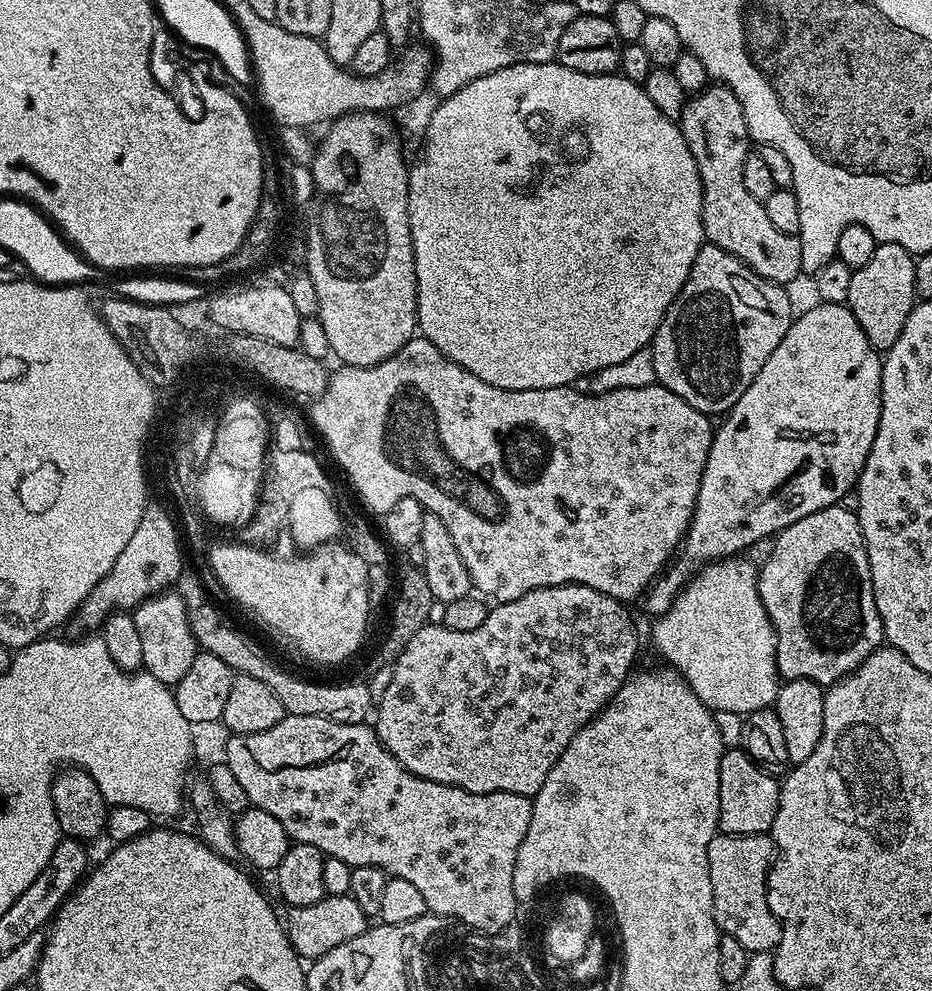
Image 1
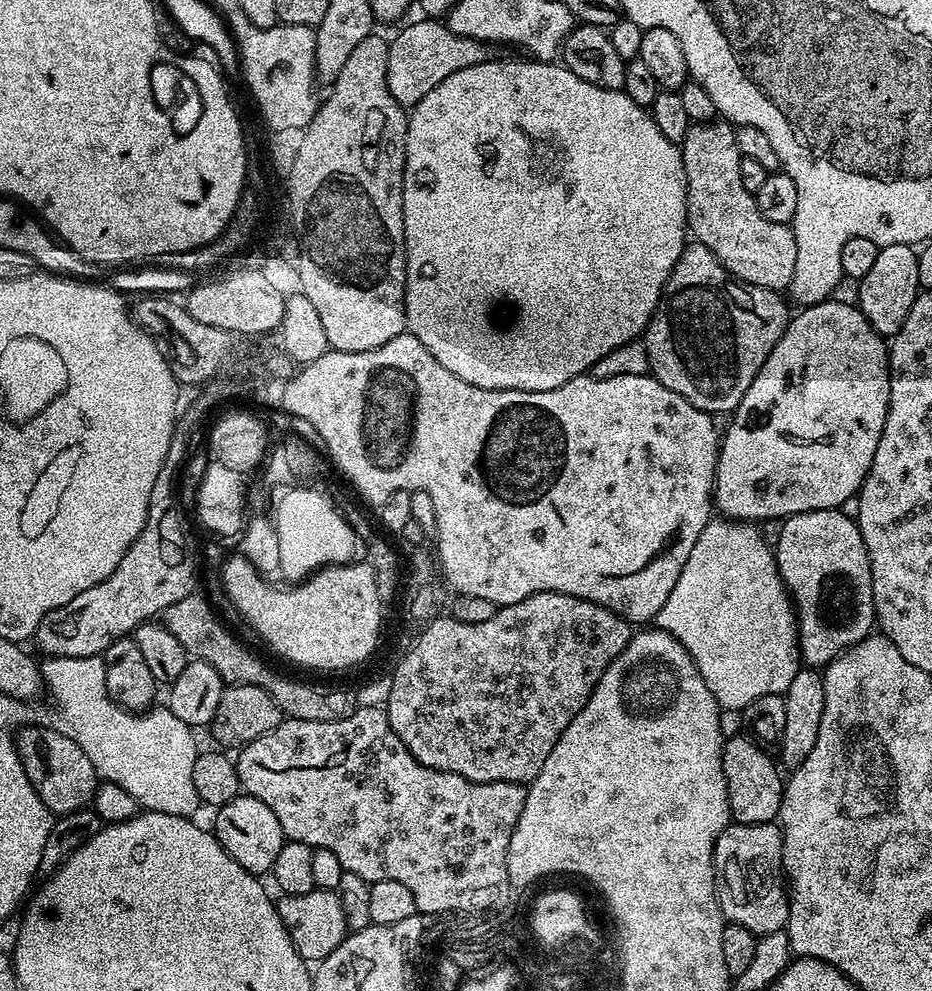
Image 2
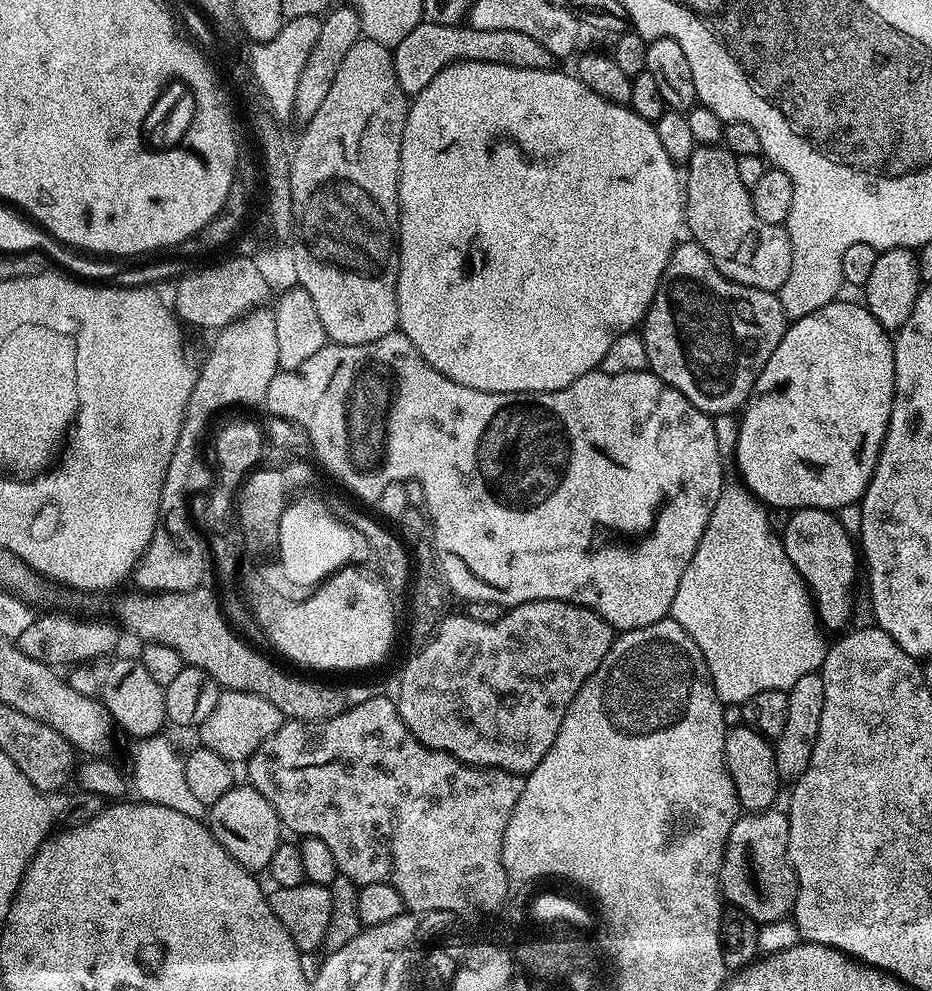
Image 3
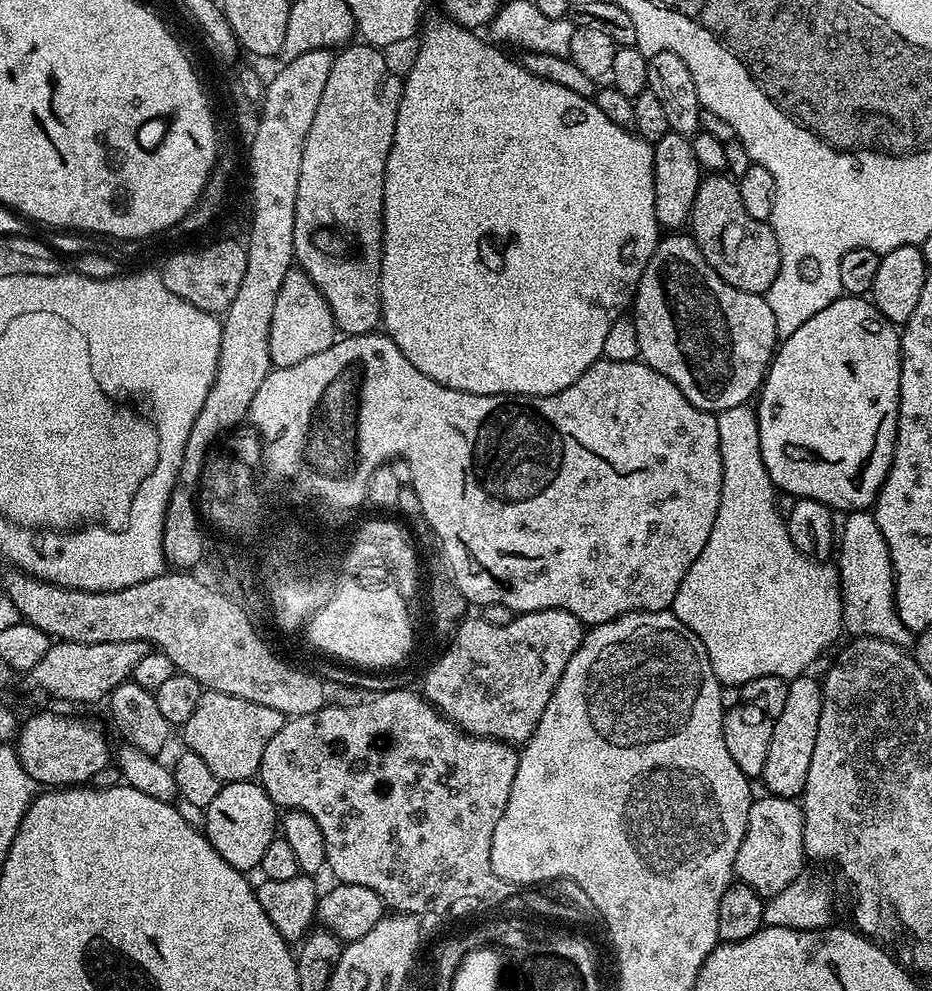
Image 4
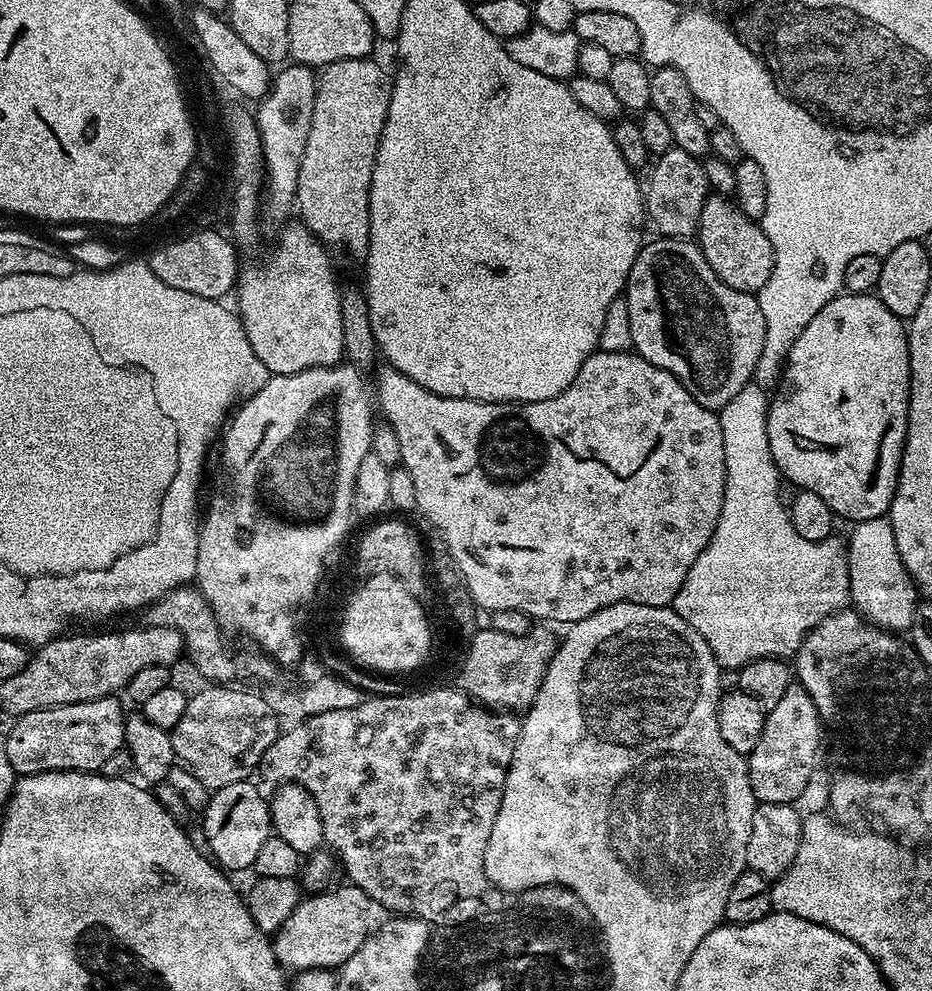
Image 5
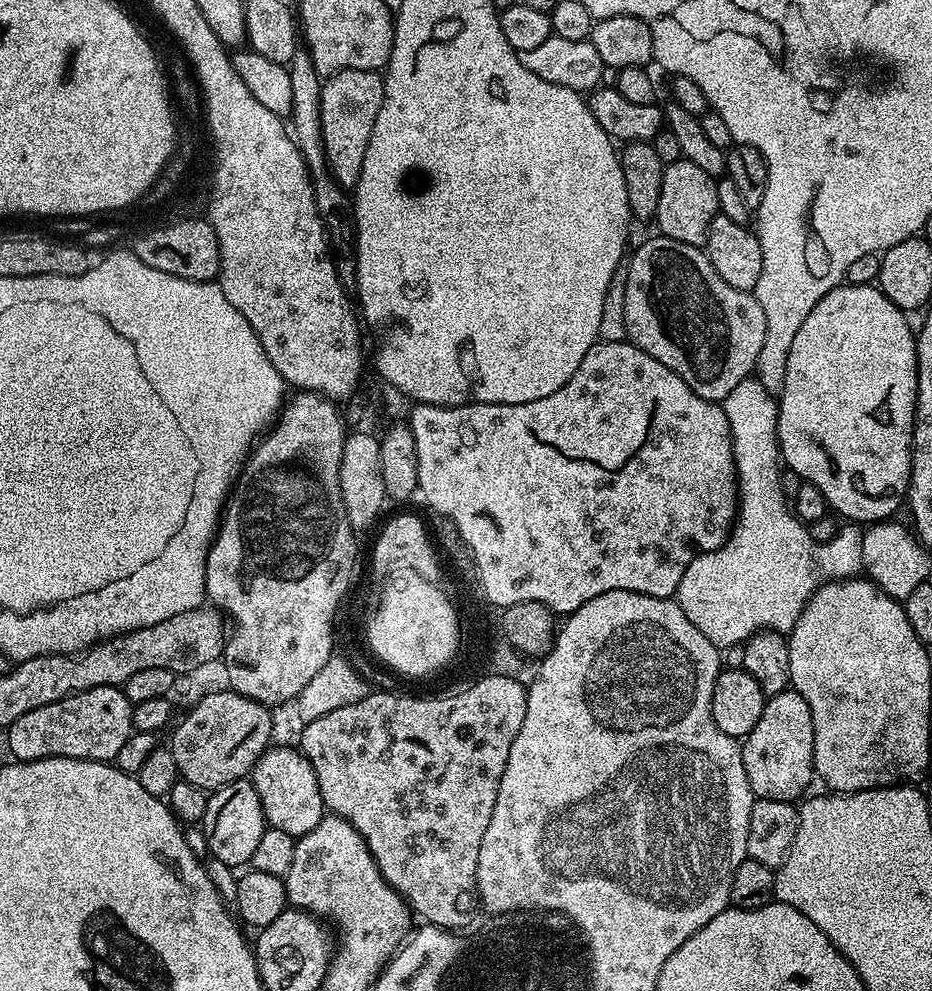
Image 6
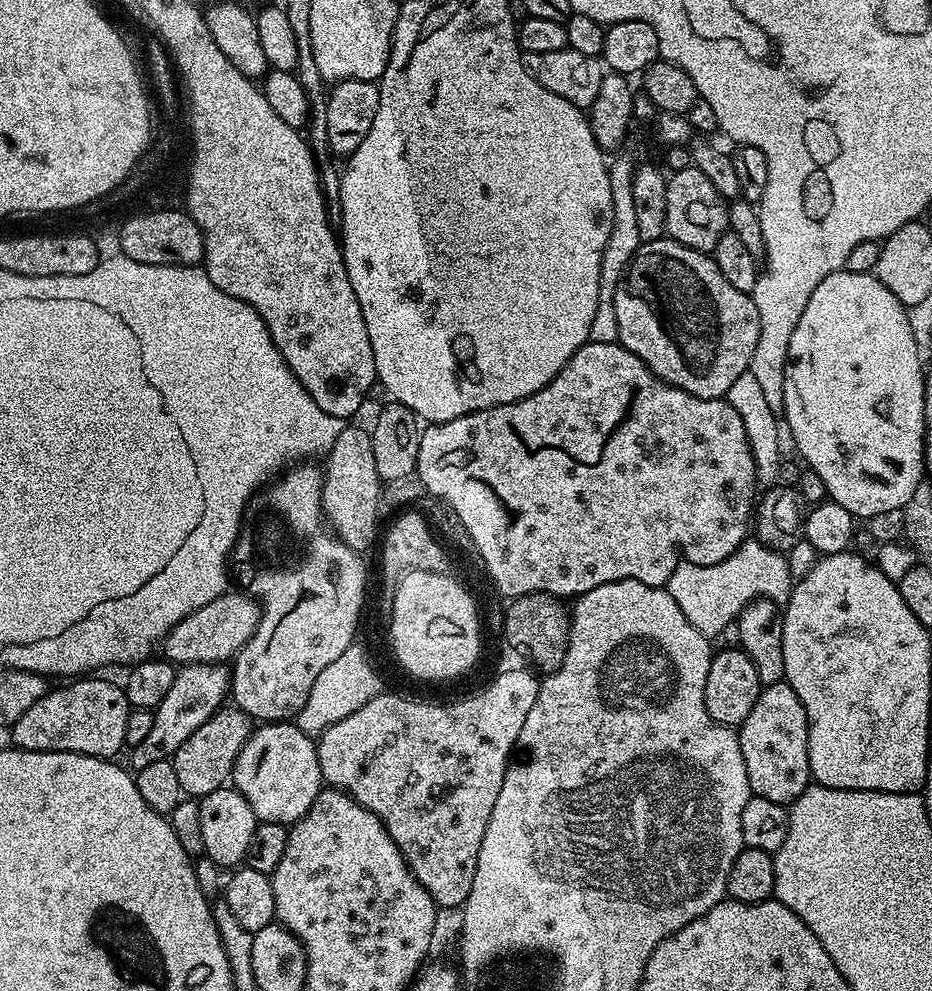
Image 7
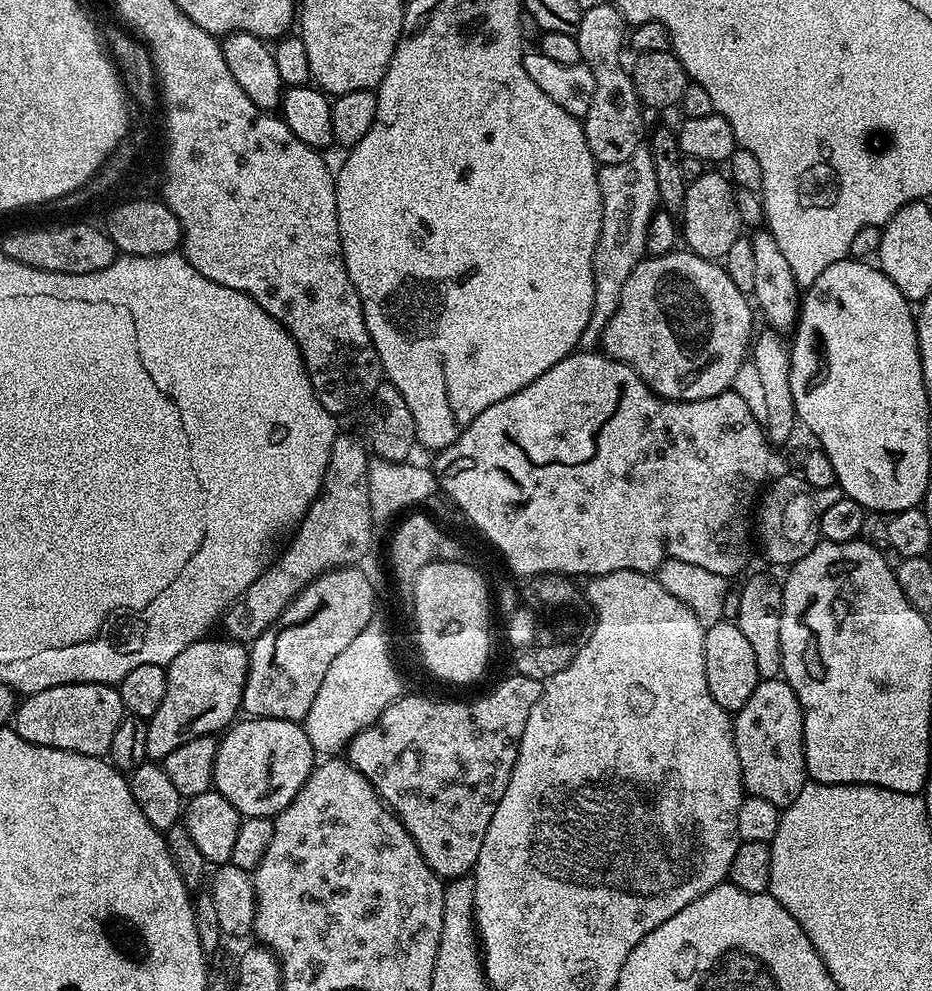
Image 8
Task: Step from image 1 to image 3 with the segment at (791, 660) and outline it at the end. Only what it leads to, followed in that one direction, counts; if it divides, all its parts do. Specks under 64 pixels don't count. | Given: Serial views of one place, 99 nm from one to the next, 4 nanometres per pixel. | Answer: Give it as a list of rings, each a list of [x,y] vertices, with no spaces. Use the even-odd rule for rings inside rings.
[[[826,508],[795,509],[782,539],[790,562],[794,562],[800,576],[812,589],[827,625],[829,622],[832,627],[843,629],[852,610],[851,584],[856,574],[856,554],[837,513]]]

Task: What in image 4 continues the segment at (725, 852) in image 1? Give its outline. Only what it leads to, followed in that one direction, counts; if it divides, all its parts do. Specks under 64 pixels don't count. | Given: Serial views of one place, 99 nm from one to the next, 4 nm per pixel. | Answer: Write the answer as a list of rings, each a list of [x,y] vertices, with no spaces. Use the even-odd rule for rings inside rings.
[[[764,794],[753,799],[742,846],[738,846],[735,879],[750,886],[759,896],[782,894],[786,886],[801,879],[806,865],[804,854],[804,810],[795,799]]]

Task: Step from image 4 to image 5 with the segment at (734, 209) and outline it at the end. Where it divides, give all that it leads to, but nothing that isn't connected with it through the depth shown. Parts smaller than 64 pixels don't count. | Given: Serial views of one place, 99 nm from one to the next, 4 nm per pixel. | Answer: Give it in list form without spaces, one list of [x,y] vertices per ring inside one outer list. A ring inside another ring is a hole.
[[[724,194],[709,195],[702,206],[698,247],[710,270],[714,270],[714,274],[718,274],[718,278],[734,290],[759,293],[770,278],[770,270],[774,270],[774,250],[770,246],[770,238],[766,238],[757,221],[742,214],[735,199]]]

